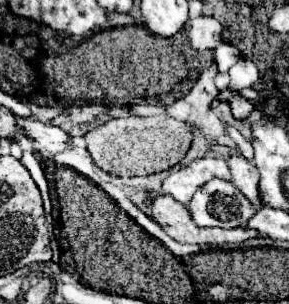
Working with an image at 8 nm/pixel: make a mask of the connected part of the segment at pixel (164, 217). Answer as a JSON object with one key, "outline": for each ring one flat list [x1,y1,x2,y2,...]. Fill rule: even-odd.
{"outline":[[149,193,151,205,149,205,149,217,161,225,161,229,173,237,179,243,197,243,197,245,209,245,219,247,223,243,241,243,251,237,259,237,253,229,237,227,237,229,209,229,209,227,197,227,191,221,191,215,187,209,175,201,171,195,161,193]]}

